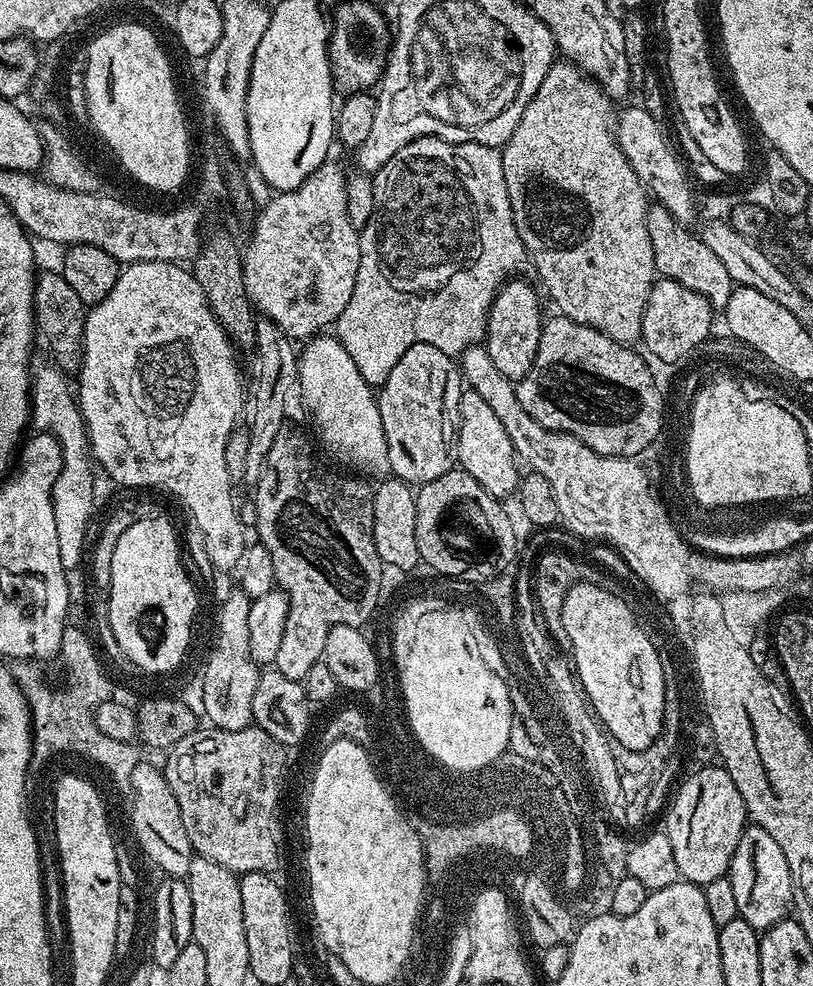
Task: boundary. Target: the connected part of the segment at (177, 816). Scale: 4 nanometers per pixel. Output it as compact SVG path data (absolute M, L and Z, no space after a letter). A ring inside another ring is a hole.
M141 760L131 771L128 786L132 788L134 796L132 804L134 810L129 811L132 824L133 839L143 854L165 875L172 878L187 877L190 862L193 858L192 843L182 825L181 811L174 792L170 790L169 782L163 771L148 760Z

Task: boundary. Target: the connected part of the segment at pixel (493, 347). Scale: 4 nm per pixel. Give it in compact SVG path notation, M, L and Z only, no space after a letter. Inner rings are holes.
M521 278L509 279L500 287L488 311L488 331L484 333L483 346L494 361L495 368L506 378L518 382L532 369L534 358L538 354L540 337L540 300L536 292Z

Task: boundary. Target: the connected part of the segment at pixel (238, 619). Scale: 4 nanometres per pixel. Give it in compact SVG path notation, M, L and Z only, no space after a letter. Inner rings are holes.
M233 589L234 592L227 593L223 599L224 616L222 616L221 638L217 650L213 653L206 668L206 678L200 693L200 708L202 714L208 718L207 723L214 728L222 730L242 730L253 723L253 700L254 692L257 690L260 668L250 654L249 634L249 606L251 601L240 589Z

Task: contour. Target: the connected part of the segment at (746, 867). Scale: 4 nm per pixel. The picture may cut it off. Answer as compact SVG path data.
M754 823L745 827L738 848L728 867L728 881L738 901L739 919L750 922L750 926L763 930L774 926L789 915L792 907L792 883L790 866L786 866L786 854L778 842Z

